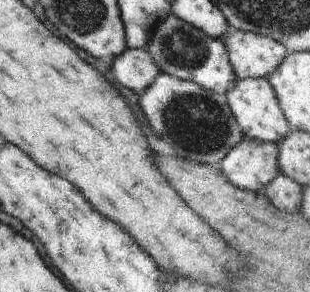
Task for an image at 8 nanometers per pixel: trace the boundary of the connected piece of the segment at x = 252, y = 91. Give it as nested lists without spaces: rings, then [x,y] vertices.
[[[265,77],[237,79],[226,93],[227,103],[243,135],[248,138],[275,143],[290,134],[283,112],[277,102],[275,92]]]

